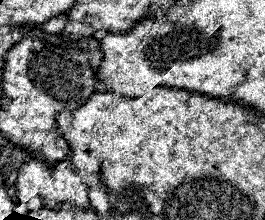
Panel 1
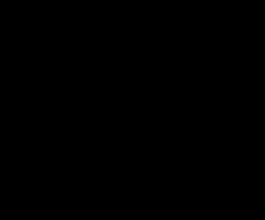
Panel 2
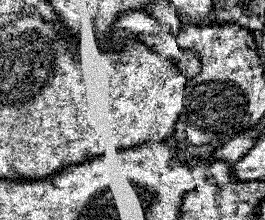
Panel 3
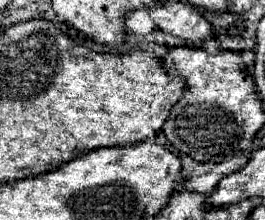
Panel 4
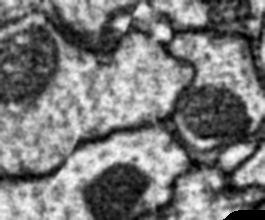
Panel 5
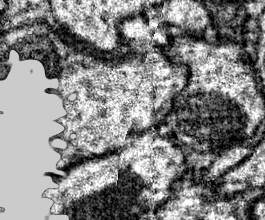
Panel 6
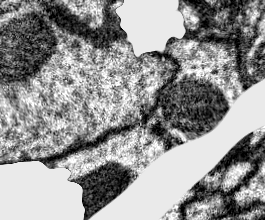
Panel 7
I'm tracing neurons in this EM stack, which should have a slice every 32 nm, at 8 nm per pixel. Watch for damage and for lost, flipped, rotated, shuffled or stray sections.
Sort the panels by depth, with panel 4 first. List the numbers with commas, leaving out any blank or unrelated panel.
4, 6, 7, 5, 3, 1

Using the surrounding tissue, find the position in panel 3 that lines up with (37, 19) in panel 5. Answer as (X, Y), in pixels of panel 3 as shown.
(31, 26)

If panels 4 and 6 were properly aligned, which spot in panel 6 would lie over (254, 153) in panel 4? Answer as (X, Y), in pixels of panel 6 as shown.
(256, 145)

